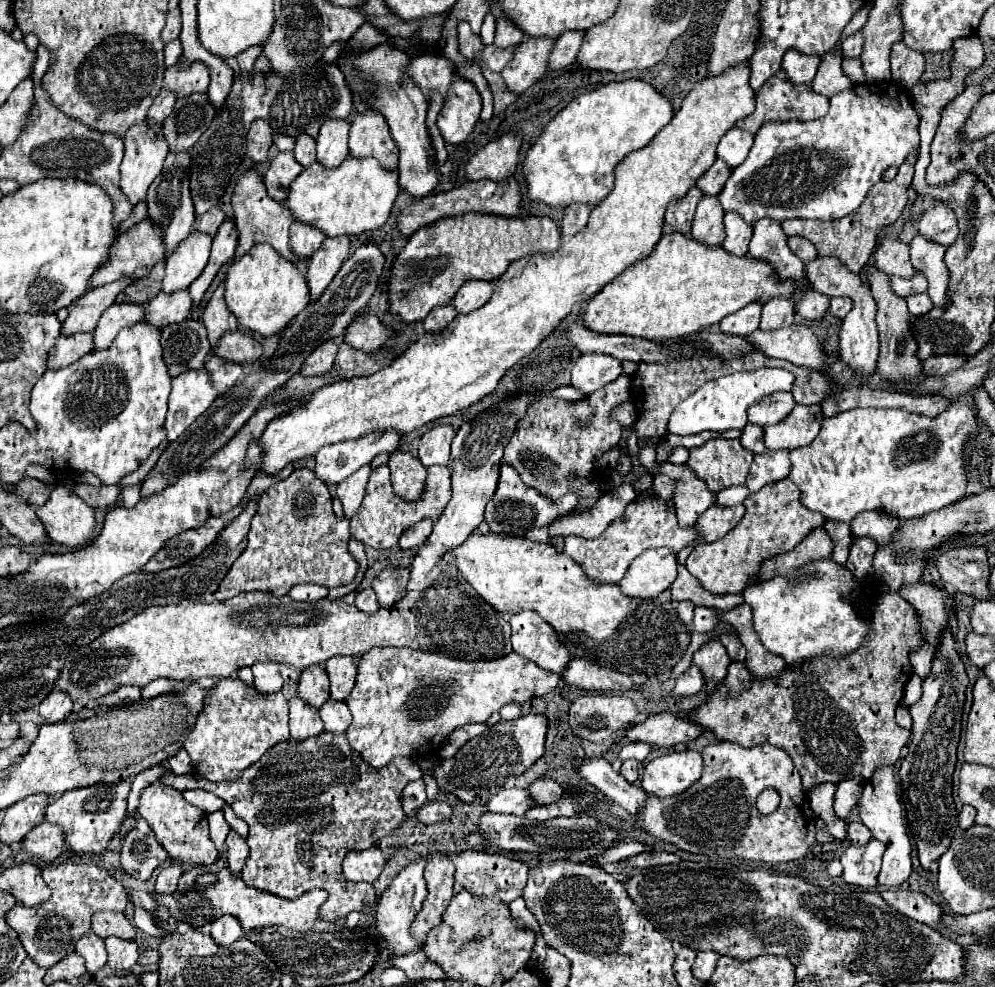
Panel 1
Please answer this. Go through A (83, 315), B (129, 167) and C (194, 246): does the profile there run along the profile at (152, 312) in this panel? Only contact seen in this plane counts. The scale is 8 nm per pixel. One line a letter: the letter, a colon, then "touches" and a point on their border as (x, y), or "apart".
A: apart
B: apart
C: touches (174, 291)

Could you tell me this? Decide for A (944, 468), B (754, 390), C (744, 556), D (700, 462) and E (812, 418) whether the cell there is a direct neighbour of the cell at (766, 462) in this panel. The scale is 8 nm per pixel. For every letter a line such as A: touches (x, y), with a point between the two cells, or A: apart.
A: touches (791, 463)
B: apart
C: touches (769, 483)
D: touches (748, 469)
E: touches (778, 449)

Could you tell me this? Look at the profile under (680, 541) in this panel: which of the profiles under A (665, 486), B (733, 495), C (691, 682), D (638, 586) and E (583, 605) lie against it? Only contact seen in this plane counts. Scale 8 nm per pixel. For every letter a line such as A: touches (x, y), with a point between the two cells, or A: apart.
A: touches (660, 497)
B: apart
C: apart
D: touches (642, 553)
E: touches (585, 571)

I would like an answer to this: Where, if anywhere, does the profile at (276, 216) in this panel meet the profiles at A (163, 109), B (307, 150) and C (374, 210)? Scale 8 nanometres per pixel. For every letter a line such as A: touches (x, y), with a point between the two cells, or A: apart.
A: apart
B: apart
C: touches (290, 210)

